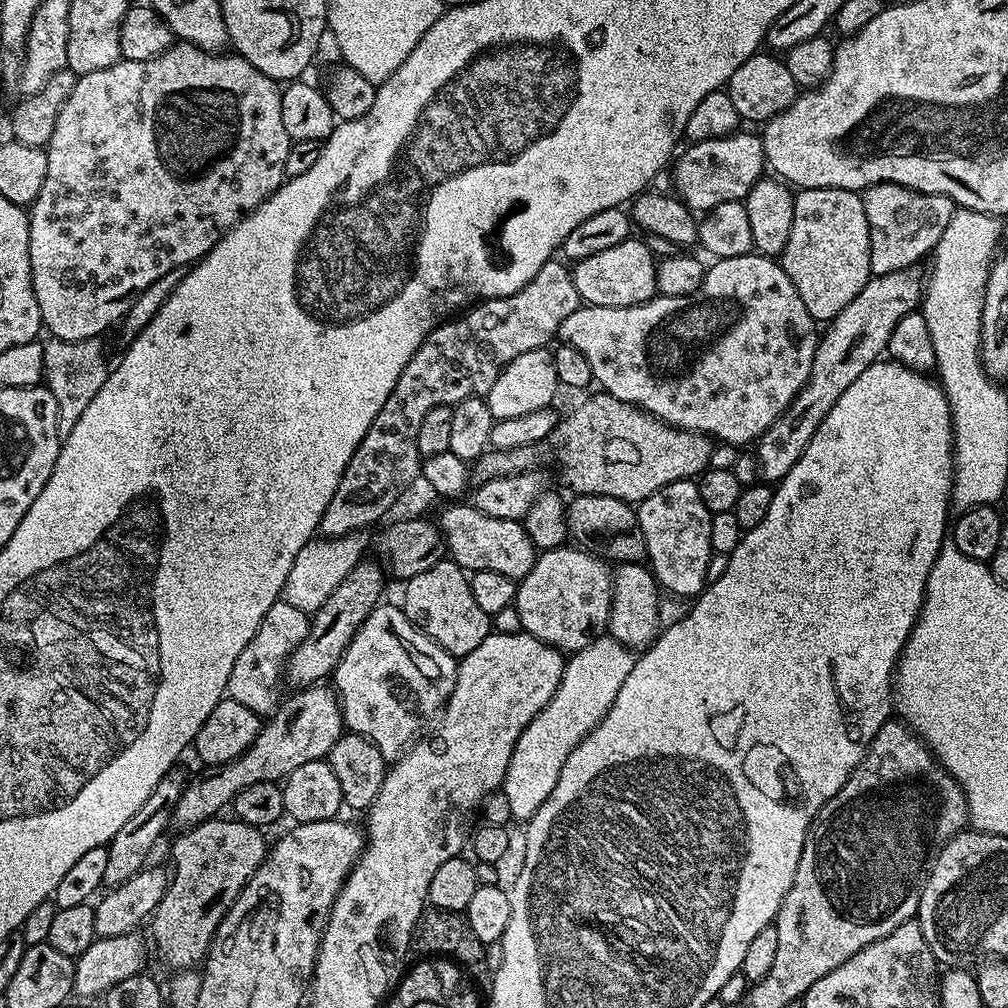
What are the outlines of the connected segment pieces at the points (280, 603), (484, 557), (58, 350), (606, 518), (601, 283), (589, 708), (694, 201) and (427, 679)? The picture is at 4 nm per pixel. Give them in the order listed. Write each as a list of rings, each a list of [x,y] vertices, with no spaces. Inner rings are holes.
[[[283,598],[276,600],[274,606],[266,610],[258,626],[258,634],[254,634],[254,638],[250,638],[250,642],[243,648],[242,654],[234,658],[234,666],[228,679],[227,695],[233,700],[242,702],[242,706],[254,710],[261,718],[271,716],[282,703],[280,684],[282,688],[284,665],[292,656],[292,651],[302,642],[302,638],[306,638],[309,623],[309,613],[290,606],[290,602],[286,602]]]
[[[452,502],[438,519],[438,527],[444,536],[447,555],[465,572],[481,572],[495,570],[497,574],[506,574],[506,578],[520,581],[534,566],[538,549],[528,537],[523,523],[506,518],[490,518],[490,514],[482,514],[471,503]]]
[[[48,338],[44,345],[44,379],[43,383],[54,394],[58,402],[58,434],[61,438],[74,430],[78,418],[94,402],[94,394],[102,390],[102,382],[106,382],[110,364],[104,361],[104,350],[99,339],[94,340],[58,340]]]
[[[576,494],[571,498],[573,500],[569,499],[566,504],[566,522],[568,533],[577,545],[587,546],[593,553],[612,562],[634,564],[647,557],[640,518],[629,501],[610,498],[606,494]]]
[[[636,239],[623,240],[618,246],[610,246],[610,250],[598,250],[598,254],[590,254],[590,258],[582,258],[571,265],[574,286],[585,305],[634,306],[657,295],[657,257],[643,239]]]
[[[607,634],[597,635],[590,646],[567,657],[558,690],[554,690],[550,702],[546,702],[530,726],[522,730],[514,754],[510,754],[502,791],[506,794],[506,802],[510,802],[513,821],[531,820],[538,806],[550,798],[550,790],[554,790],[554,782],[558,782],[566,758],[570,758],[578,742],[582,742],[582,738],[589,736],[598,722],[606,718],[610,706],[614,706],[614,698],[618,698],[618,690],[622,690],[622,682],[626,682],[630,670],[634,670],[637,659],[633,649],[622,646],[622,642]]]
[[[737,130],[729,136],[722,138],[710,138],[697,144],[689,143],[684,153],[679,153],[676,164],[676,188],[680,200],[684,201],[692,212],[696,214],[707,214],[712,209],[722,206],[722,202],[743,201],[744,197],[757,182],[762,179],[766,172],[766,161],[764,158],[764,141],[759,135],[752,132]]]
[[[387,602],[377,605],[355,632],[350,646],[346,646],[330,677],[336,698],[340,701],[345,729],[374,742],[385,761],[395,761],[413,743],[414,738],[421,735],[420,728],[428,723],[431,725],[441,715],[444,704],[454,690],[457,663],[457,657],[442,650],[442,646],[414,627],[399,605]]]

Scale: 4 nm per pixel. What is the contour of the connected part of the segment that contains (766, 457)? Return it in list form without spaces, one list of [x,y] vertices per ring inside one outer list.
[[[919,267],[906,270],[894,270],[894,274],[872,276],[858,290],[858,298],[835,316],[827,325],[828,333],[819,337],[814,354],[814,366],[810,370],[810,378],[806,386],[790,402],[790,406],[773,424],[755,441],[754,455],[760,467],[760,480],[779,482],[794,470],[794,462],[802,458],[806,446],[810,446],[810,438],[814,438],[814,430],[822,426],[822,418],[830,414],[830,406],[842,398],[842,393],[854,378],[862,375],[877,360],[887,353],[890,334],[894,334],[894,326],[906,314],[917,311],[921,307],[925,281]]]

